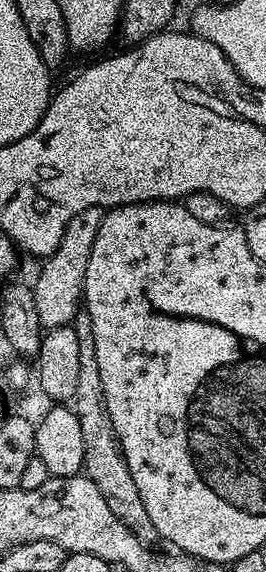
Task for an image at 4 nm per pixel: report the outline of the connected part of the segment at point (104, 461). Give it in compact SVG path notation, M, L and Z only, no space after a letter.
M84 307L74 314L73 327L79 340L79 382L72 400L72 406L80 422L83 434L84 467L83 472L94 481L100 493L104 496L109 509L116 517L128 526L130 532L136 533L142 543L155 544L159 538L156 527L145 512L144 501L141 500L136 488L136 481L128 470L128 463L122 455L122 447L116 437L112 417L109 416L107 401L104 399L104 389L100 380L100 369L97 368L96 343L92 334L92 319Z

